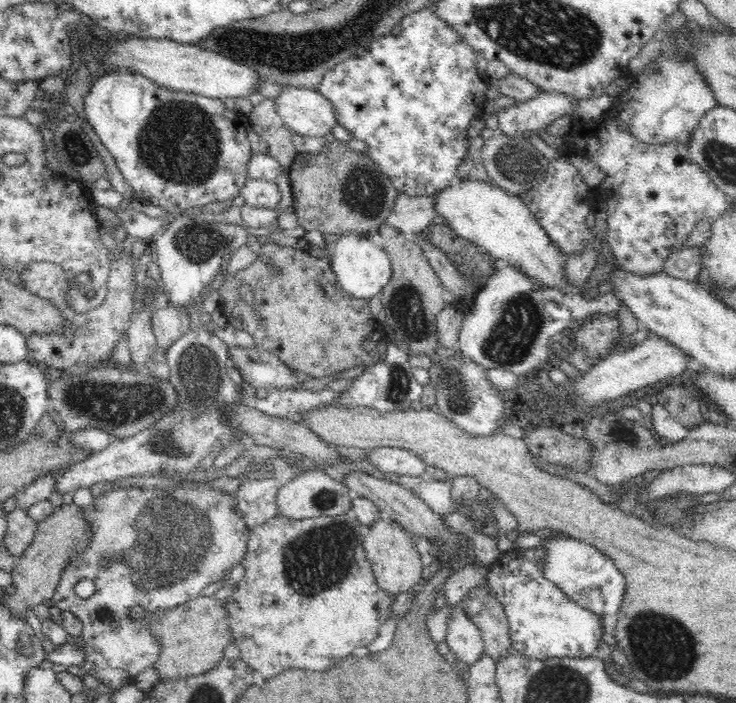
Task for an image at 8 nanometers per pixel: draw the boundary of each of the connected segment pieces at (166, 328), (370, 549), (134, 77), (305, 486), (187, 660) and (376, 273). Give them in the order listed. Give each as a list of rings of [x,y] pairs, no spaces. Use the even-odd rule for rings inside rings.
[[[169,305],[166,308],[155,309],[151,323],[157,346],[165,351],[191,328],[190,319],[186,316],[186,307],[182,306]]]
[[[392,519],[376,520],[370,526],[368,533],[363,536],[363,547],[365,557],[374,572],[375,581],[379,589],[386,594],[398,596],[401,592],[408,592],[408,590],[419,587],[423,582],[421,578],[422,561],[420,561],[417,544],[414,544],[412,535]]]
[[[116,72],[94,82],[84,100],[84,112],[100,142],[112,154],[122,176],[130,184],[137,201],[162,206],[175,217],[188,208],[234,199],[247,180],[247,166],[252,156],[250,143],[239,138],[238,126],[230,103],[183,91],[160,87],[140,73]]]
[[[312,470],[286,482],[278,492],[277,504],[278,513],[288,518],[303,519],[322,515],[349,514],[353,502],[349,496],[349,489],[344,483],[334,480],[334,477],[330,477],[322,470]]]
[[[210,591],[184,604],[148,616],[149,632],[160,641],[158,662],[153,664],[159,681],[184,679],[186,676],[204,674],[214,668],[224,657],[225,646],[233,643],[223,601]]]
[[[354,232],[342,234],[330,246],[331,267],[342,288],[356,298],[368,299],[376,296],[390,280],[391,262],[387,252],[375,246],[368,238]]]

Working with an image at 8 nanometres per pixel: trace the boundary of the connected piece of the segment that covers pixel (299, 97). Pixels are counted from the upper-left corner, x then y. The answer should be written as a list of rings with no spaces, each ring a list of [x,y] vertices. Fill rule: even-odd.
[[[286,85],[274,100],[280,123],[302,139],[330,138],[331,128],[339,125],[334,107],[318,90]]]

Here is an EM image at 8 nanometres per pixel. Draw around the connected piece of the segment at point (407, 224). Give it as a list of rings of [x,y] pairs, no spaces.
[[[400,193],[386,222],[405,236],[412,238],[417,233],[422,233],[437,216],[433,209],[434,202],[435,195],[408,196],[406,193]]]

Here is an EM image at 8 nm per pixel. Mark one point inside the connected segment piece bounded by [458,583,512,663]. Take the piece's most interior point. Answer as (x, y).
(482, 607)

